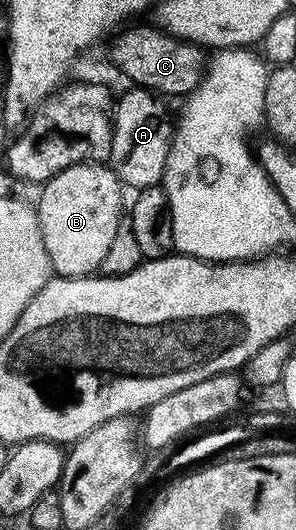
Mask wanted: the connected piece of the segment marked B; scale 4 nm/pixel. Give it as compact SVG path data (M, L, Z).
M87 163L60 171L60 175L45 182L41 189L36 212L51 270L59 277L97 274L104 255L108 255L108 247L112 247L112 239L116 239L118 226L124 221L122 182L109 164Z

